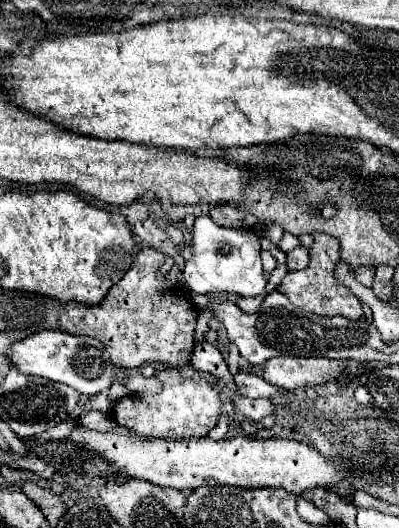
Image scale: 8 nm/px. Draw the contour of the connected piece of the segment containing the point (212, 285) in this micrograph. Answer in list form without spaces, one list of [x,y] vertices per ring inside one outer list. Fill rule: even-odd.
[[[199,216],[193,226],[191,236],[193,258],[185,262],[183,280],[185,286],[195,294],[211,292],[233,292],[243,298],[247,296],[267,296],[267,278],[261,268],[261,258],[255,250],[261,250],[259,238],[249,230],[235,230],[217,226],[209,216]]]

